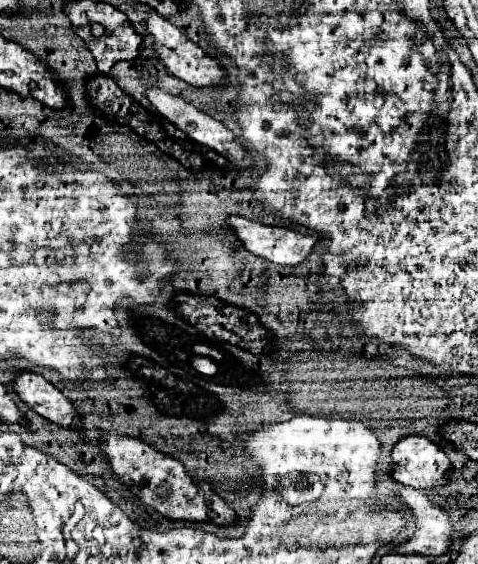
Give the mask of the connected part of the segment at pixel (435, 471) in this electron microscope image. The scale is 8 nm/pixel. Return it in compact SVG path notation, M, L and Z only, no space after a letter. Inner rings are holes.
M419 435L405 437L397 443L393 449L393 461L397 465L393 471L393 479L415 489L429 489L429 487L445 485L449 481L449 473L453 471L451 459L445 455L445 451L431 439L419 437Z

